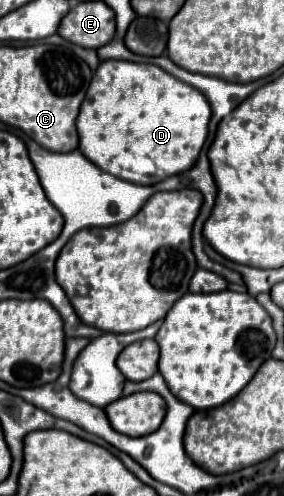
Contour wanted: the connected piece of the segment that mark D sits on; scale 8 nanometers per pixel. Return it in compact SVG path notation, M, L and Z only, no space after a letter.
M105 60L99 64L77 116L79 150L103 172L151 186L197 162L209 134L209 118L205 96L159 66Z

